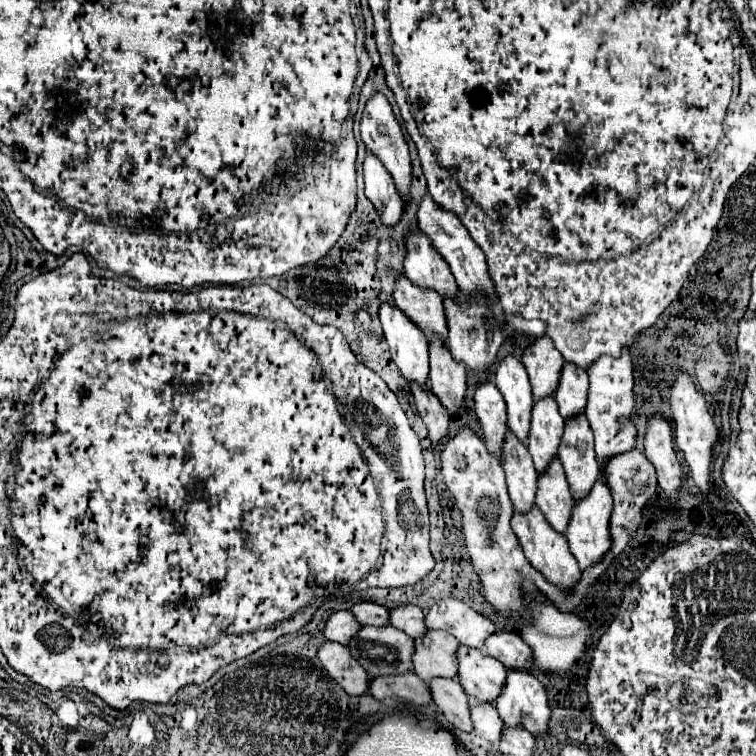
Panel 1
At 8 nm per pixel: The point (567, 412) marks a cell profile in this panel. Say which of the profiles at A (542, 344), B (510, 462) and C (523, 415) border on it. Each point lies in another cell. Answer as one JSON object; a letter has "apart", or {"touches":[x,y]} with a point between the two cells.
{"A":{"touches":[559,378]},"B":"apart","C":"apart"}

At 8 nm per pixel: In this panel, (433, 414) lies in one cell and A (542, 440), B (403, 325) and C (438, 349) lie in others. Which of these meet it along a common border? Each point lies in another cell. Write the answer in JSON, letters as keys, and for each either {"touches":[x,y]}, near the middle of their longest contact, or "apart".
{"A":"apart","B":{"touches":[419,387]},"C":{"touches":[439,402]}}

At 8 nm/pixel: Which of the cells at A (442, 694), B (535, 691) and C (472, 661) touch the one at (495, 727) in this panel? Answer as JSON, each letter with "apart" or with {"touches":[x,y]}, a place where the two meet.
{"A":{"touches":[471,717]},"B":{"touches":[498,715]},"C":{"touches":[483,702]}}

